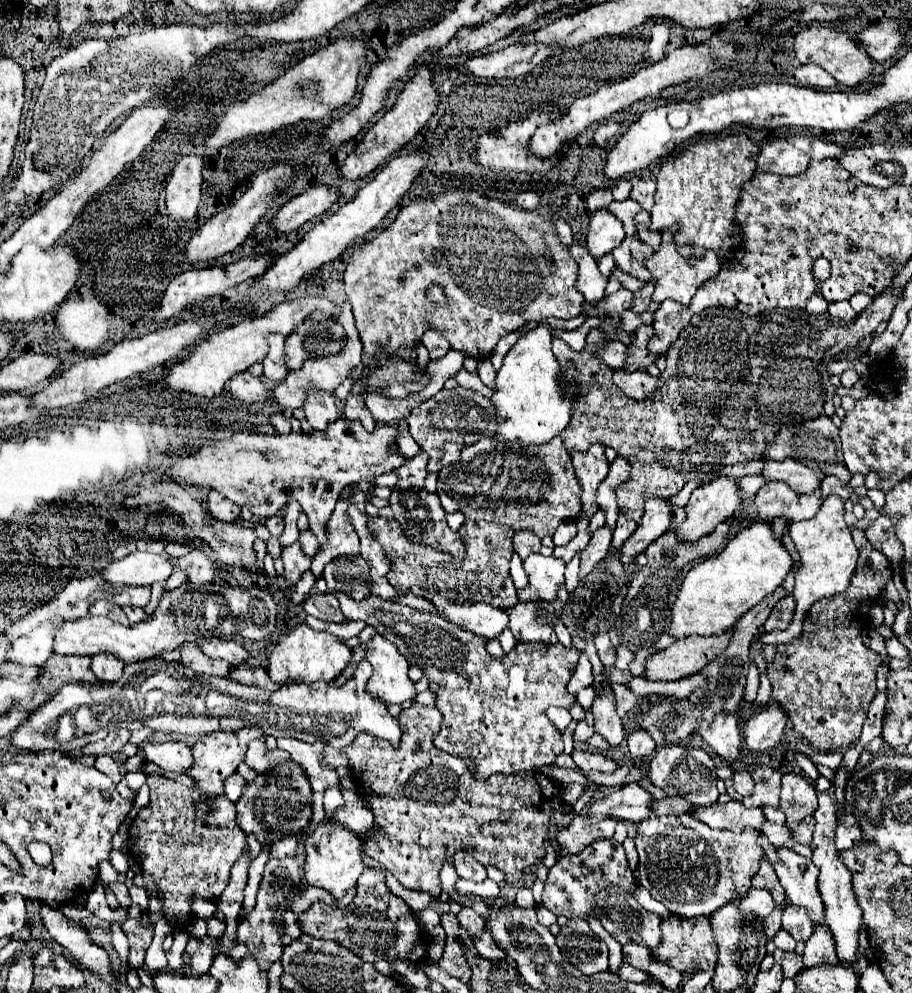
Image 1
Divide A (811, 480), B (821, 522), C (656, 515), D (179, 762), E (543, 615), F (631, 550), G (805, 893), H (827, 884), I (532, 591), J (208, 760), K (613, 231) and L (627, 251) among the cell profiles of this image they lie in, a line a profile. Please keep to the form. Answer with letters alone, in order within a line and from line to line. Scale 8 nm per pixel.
A
B
C F
D
E
G
H
I
J
K
L

